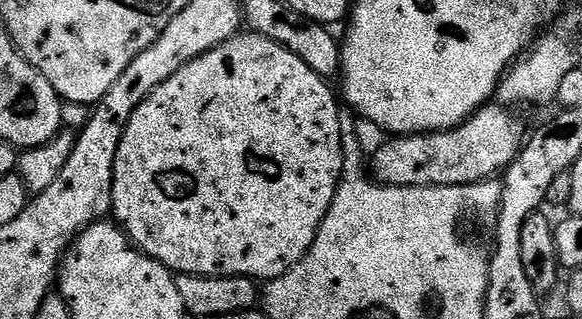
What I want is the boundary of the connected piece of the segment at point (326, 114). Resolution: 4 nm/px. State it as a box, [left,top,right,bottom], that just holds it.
[111,33,343,281]

